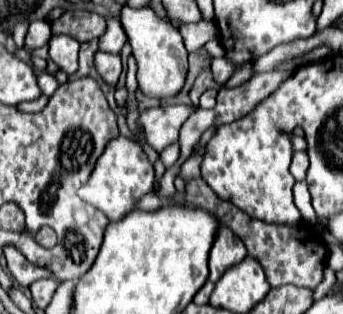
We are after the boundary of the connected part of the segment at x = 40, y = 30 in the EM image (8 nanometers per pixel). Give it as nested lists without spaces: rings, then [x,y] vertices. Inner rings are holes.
[[[35,20],[29,26],[29,32],[25,36],[25,48],[27,50],[35,50],[41,46],[47,46],[51,38],[51,24],[47,20]]]

